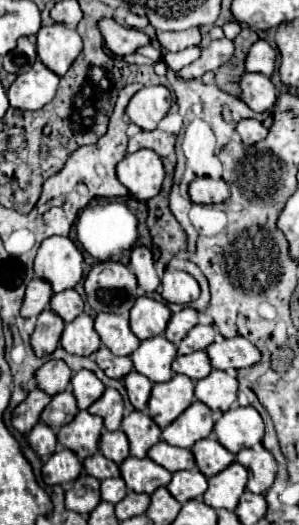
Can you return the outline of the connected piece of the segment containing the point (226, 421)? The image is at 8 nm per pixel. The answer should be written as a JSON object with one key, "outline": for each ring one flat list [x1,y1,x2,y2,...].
{"outline":[[253,406,231,408,215,422,215,436,219,444,231,454,239,454,241,448,251,448,259,444,263,432,263,420]]}

